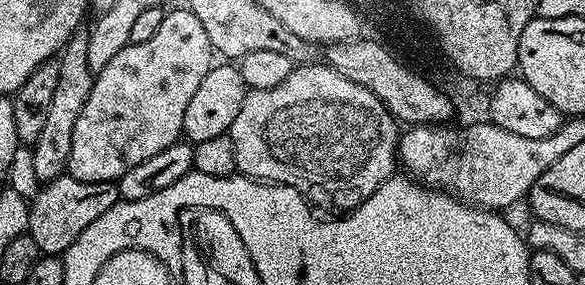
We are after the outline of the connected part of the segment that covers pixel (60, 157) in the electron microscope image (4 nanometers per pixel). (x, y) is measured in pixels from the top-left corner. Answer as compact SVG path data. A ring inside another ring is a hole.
M78 33L65 44L59 55L59 85L55 85L55 93L51 100L50 112L43 130L33 144L35 177L42 184L66 174L71 153L71 133L75 133L75 121L79 121L79 113L83 113L83 105L87 105L87 97L93 88L95 72L87 65L88 34Z

